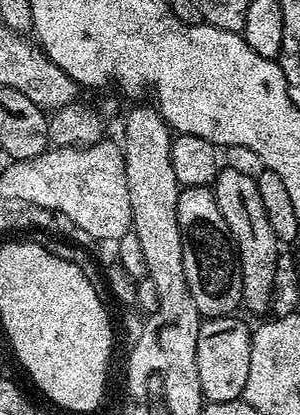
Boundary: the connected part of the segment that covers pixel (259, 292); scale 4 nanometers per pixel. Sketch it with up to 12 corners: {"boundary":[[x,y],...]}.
{"boundary":[[222,167],[212,188],[234,240],[242,305],[269,314],[280,242],[257,180]]}

